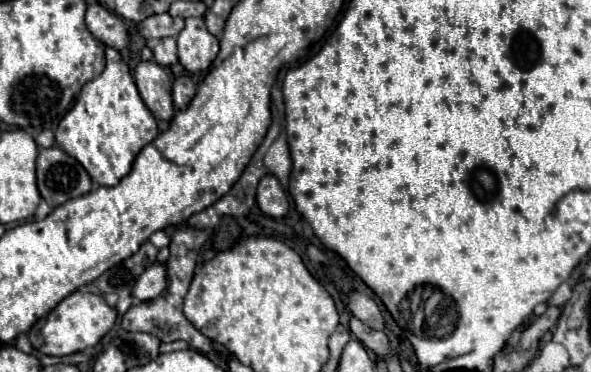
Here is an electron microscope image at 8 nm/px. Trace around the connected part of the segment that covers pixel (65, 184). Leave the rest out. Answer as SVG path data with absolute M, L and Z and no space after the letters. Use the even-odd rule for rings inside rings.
M56 145L40 149L36 179L42 199L52 209L92 189L92 179L88 177L86 169Z

